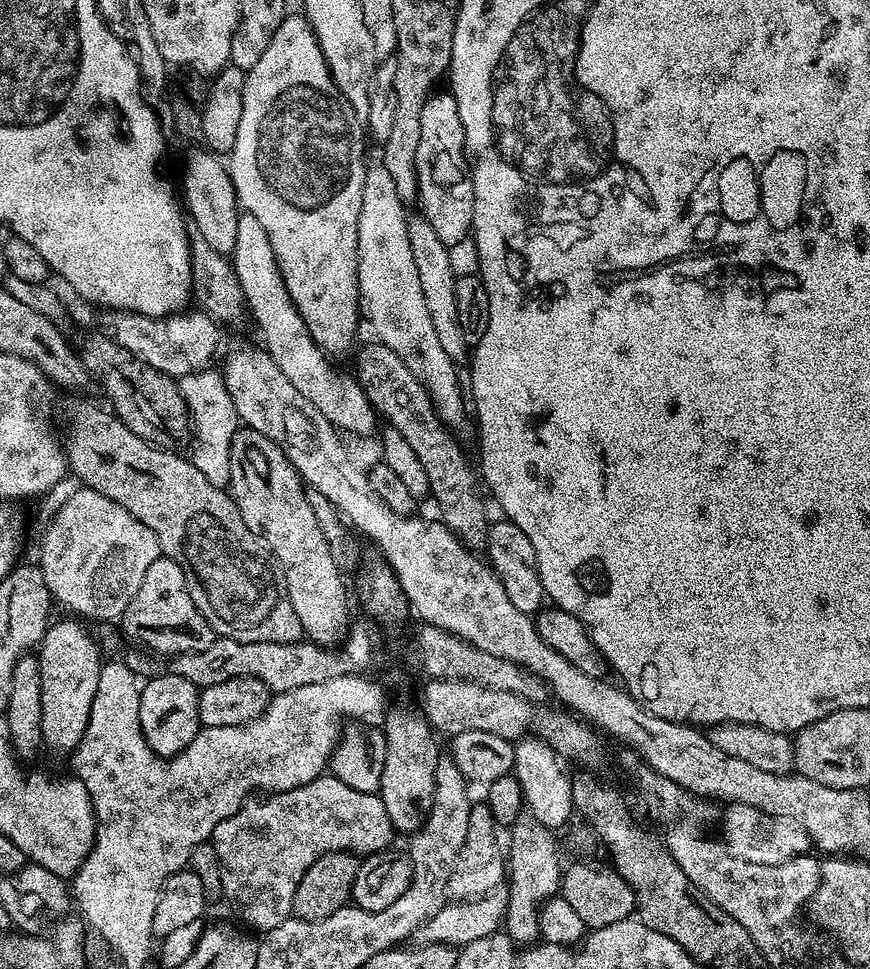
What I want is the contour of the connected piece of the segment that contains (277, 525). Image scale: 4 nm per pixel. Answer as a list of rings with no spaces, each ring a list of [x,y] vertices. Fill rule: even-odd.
[[[247,426],[236,431],[230,446],[230,478],[227,491],[238,506],[238,514],[242,514],[242,522],[246,522],[249,530],[272,553],[284,581],[286,594],[290,598],[290,606],[294,606],[294,614],[298,614],[298,622],[302,622],[304,627],[305,637],[320,648],[336,648],[347,636],[350,627],[348,588],[344,585],[345,573],[336,563],[314,512],[310,510],[304,493],[305,487],[299,473],[274,441]]]

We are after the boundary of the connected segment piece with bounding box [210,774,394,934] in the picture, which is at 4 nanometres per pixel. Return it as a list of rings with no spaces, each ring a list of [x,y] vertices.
[[[321,774],[308,784],[260,798],[264,800],[256,799],[245,800],[233,816],[218,822],[218,826],[212,831],[210,843],[214,846],[220,863],[220,891],[223,899],[228,899],[236,907],[237,914],[249,924],[249,929],[257,928],[257,933],[260,934],[274,930],[274,926],[290,919],[293,915],[292,899],[298,890],[298,882],[320,856],[331,852],[383,852],[391,845],[388,843],[394,837],[390,816],[386,814],[379,795],[351,789],[331,774]]]

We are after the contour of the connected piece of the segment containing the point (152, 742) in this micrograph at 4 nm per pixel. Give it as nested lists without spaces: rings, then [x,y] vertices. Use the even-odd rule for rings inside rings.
[[[171,674],[163,675],[154,677],[148,685],[145,683],[141,687],[138,722],[140,733],[148,743],[150,751],[158,757],[171,758],[177,756],[200,733],[200,693],[196,685],[186,678]]]

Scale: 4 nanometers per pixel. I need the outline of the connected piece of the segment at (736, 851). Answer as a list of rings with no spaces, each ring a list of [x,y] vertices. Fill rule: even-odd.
[[[745,803],[728,804],[720,818],[721,839],[732,857],[755,865],[778,865],[791,861],[796,856],[805,855],[811,847],[811,840],[801,828],[783,817],[772,816]]]

